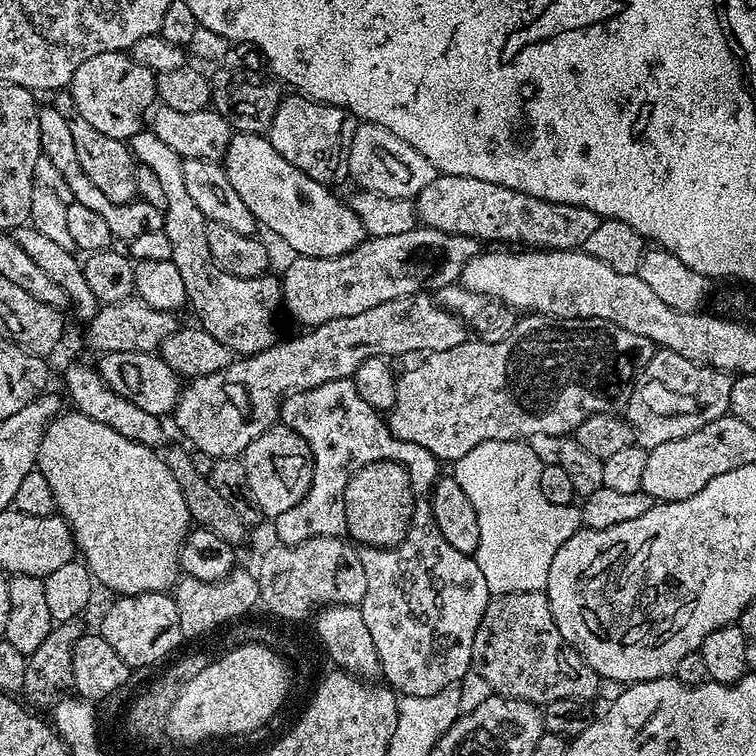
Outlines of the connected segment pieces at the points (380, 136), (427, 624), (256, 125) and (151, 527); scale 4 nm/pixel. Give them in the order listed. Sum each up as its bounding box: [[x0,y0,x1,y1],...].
[[348,123,437,200],[358,440,490,698],[211,47,282,133],[38,411,190,597]]

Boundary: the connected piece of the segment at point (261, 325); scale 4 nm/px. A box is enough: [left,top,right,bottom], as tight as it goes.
[130,130,282,357]

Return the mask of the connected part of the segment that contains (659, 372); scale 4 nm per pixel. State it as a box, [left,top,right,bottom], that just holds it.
[626,348,733,448]

